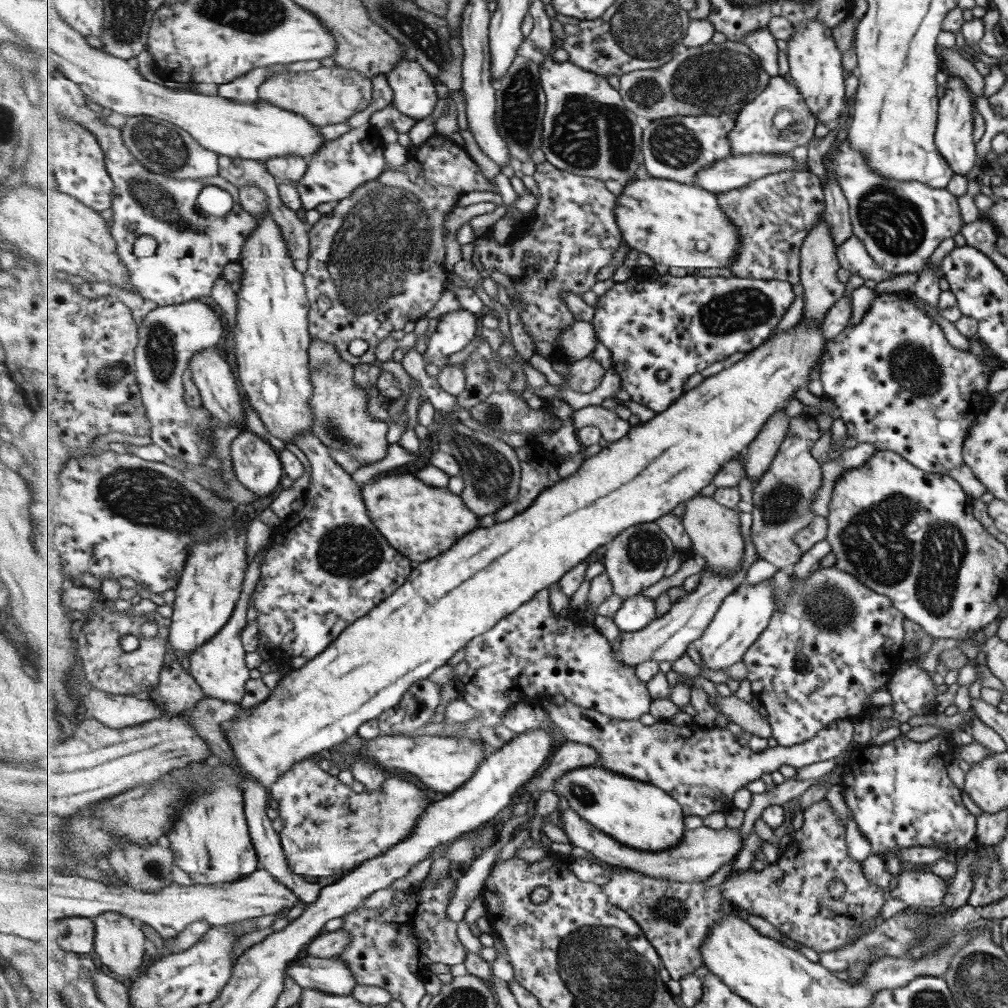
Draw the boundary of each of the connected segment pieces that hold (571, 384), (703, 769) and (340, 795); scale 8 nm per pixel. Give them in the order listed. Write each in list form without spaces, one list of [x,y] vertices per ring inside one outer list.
[[[591,356],[570,364],[569,375],[562,376],[566,387],[583,394],[597,390],[605,378],[605,373],[607,373],[607,370]]]
[[[547,697],[539,700],[539,703],[545,711],[548,712],[551,720],[560,728],[563,728],[567,740],[587,744],[593,746],[599,752],[599,761],[596,766],[603,766],[607,770],[613,770],[619,774],[625,774],[627,778],[637,778],[641,782],[653,783],[655,786],[661,787],[673,795],[677,801],[684,806],[685,816],[699,816],[705,818],[713,812],[724,812],[731,808],[733,798],[737,794],[737,790],[745,788],[747,784],[759,780],[763,774],[773,774],[777,772],[781,765],[794,766],[795,768],[803,768],[813,762],[821,762],[821,760],[829,760],[835,758],[848,746],[852,739],[852,722],[849,719],[843,719],[836,722],[835,725],[829,725],[825,729],[821,729],[809,741],[805,741],[800,745],[767,747],[765,750],[756,753],[749,747],[741,746],[739,738],[733,735],[731,730],[727,728],[713,728],[713,730],[697,730],[693,732],[691,740],[681,740],[681,728],[675,724],[657,724],[645,725],[639,720],[621,720],[613,718],[608,714],[603,714],[598,710],[591,710],[573,704],[571,700],[565,700],[563,704],[554,704],[553,698]]]
[[[313,759],[293,765],[293,769],[281,776],[270,790],[271,798],[279,802],[278,813],[283,820],[280,840],[285,850],[287,864],[291,872],[314,881],[317,878],[329,878],[335,874],[345,875],[360,868],[369,859],[380,857],[389,852],[393,846],[405,841],[423,817],[425,809],[433,805],[427,796],[427,790],[420,790],[417,784],[405,779],[397,779],[396,773],[389,774],[383,790],[364,790],[353,792],[351,787],[343,784],[337,776],[321,770],[319,762]]]

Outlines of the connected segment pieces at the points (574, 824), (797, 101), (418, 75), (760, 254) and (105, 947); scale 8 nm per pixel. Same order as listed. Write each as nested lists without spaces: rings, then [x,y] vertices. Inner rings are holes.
[[[573,807],[561,811],[562,831],[568,837],[570,843],[579,846],[595,857],[599,858],[615,868],[633,869],[652,877],[671,879],[679,882],[699,882],[706,881],[721,870],[721,866],[727,866],[729,862],[735,861],[743,848],[742,831],[726,826],[722,830],[713,830],[707,826],[701,826],[695,830],[688,830],[681,845],[675,846],[671,850],[653,852],[647,850],[637,850],[619,842],[612,835],[598,830],[592,823],[584,820],[583,817]]]
[[[781,76],[773,77],[767,89],[751,104],[744,107],[736,118],[736,124],[729,133],[733,155],[741,154],[791,154],[797,146],[806,146],[813,136],[815,117],[805,103],[804,95],[796,85],[789,84]],[[787,109],[793,115],[791,124],[786,129],[777,130],[773,118],[779,111]]]
[[[408,56],[387,76],[394,91],[393,106],[399,112],[419,120],[435,112],[443,89],[417,60]]]
[[[809,170],[781,171],[770,174],[747,184],[743,188],[733,189],[725,194],[717,194],[725,213],[735,221],[741,231],[741,248],[736,254],[735,264],[729,268],[735,276],[759,280],[782,280],[801,284],[801,249],[805,237],[818,224],[824,211],[824,189],[819,179]]]
[[[111,911],[104,912],[93,919],[96,926],[95,952],[106,972],[123,981],[139,977],[139,968],[143,966],[145,960],[145,942],[147,942],[139,922],[121,912]]]

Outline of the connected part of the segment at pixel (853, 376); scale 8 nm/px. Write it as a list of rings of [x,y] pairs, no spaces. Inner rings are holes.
[[[896,293],[876,294],[873,298],[873,302],[870,302],[869,308],[865,311],[863,317],[859,319],[859,322],[843,328],[837,336],[833,337],[828,342],[827,346],[828,348],[821,354],[819,380],[821,380],[823,395],[827,396],[833,404],[835,404],[837,410],[839,410],[839,418],[841,418],[845,425],[846,434],[849,434],[851,438],[855,438],[858,443],[867,442],[867,444],[871,444],[871,446],[875,448],[875,451],[889,450],[895,454],[899,454],[901,458],[904,458],[909,464],[915,466],[915,468],[928,473],[946,473],[953,467],[963,465],[961,445],[963,445],[965,435],[967,435],[969,427],[973,424],[981,408],[981,404],[987,397],[987,384],[992,374],[989,366],[981,363],[981,361],[977,359],[977,356],[970,351],[957,350],[957,348],[949,346],[949,342],[945,340],[943,332],[939,329],[935,321],[923,314],[921,310],[917,309],[911,300]]]

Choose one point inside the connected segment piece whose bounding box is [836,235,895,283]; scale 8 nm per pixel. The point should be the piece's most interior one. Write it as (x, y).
(852, 256)

